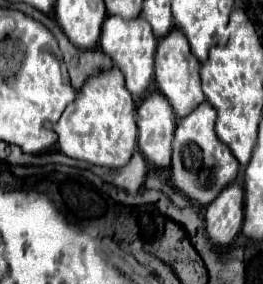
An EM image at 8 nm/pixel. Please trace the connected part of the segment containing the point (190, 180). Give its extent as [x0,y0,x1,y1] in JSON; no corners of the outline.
[171,101,239,207]

